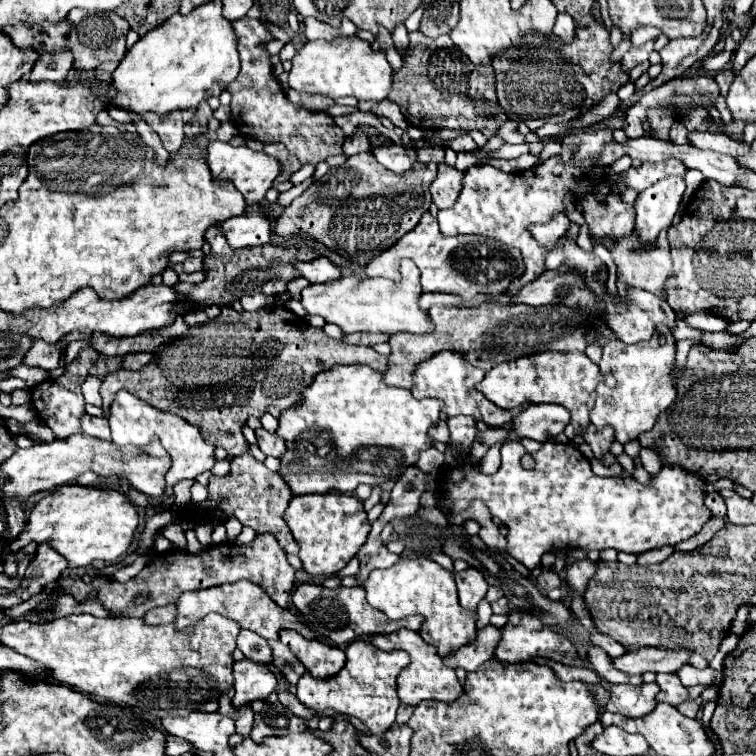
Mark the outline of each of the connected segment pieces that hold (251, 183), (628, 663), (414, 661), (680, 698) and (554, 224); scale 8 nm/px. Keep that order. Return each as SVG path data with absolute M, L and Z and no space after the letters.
M209 142L207 144L207 166L215 182L231 182L243 194L247 206L257 206L265 192L271 188L271 182L279 176L279 162L265 152L253 152L247 146L231 146L229 142Z
M637 648L625 652L621 658L615 658L615 668L627 674L645 674L645 672L677 672L681 666L689 664L693 652L689 650L663 650L663 648Z
M401 628L393 634L385 634L385 636L371 636L371 644L377 646L379 650L405 650L409 656L411 656L411 662L405 670L401 670L401 674L397 676L397 692L399 692L399 698L403 704L411 704L411 706L417 706L421 700L441 700L441 702L451 702L455 700L463 688L455 676L455 670L453 668L447 668L441 660L441 656L437 656L435 648L425 644L421 640L421 636L413 630L407 630L407 628Z
M657 674L657 680L659 684L659 694L657 694L657 702L667 702L671 706L677 706L685 700L691 700L691 698L697 698L707 686L693 686L693 688L685 688L681 682L679 682L679 676L677 674Z
M557 214L549 224L545 226L531 226L531 234L537 238L537 242L541 242L541 246L553 250L557 240L567 232L569 228L569 218L563 214Z

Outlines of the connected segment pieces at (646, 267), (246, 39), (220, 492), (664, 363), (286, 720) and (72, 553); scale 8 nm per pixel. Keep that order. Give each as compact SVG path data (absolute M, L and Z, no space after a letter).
M661 232L661 236L657 238L657 246L647 252L647 254L635 254L635 248L641 242L637 240L637 236L629 234L621 240L617 240L615 248L613 248L613 260L617 264L617 290L619 296L625 300L625 292L627 288L641 288L647 292L653 292L655 296L661 296L663 300L667 300L667 290L665 290L665 280L671 272L671 252L669 252L669 244L667 244L667 232Z
M239 18L233 24L237 36L237 52L241 58L241 72L233 84L229 84L231 92L231 124L245 138L255 138L263 144L281 142L301 164L319 164L329 156L341 152L341 144L347 140L345 132L333 122L333 118L325 112L309 112L291 104L285 98L285 92L279 80L273 74L270 54L261 46L271 40L269 30L261 24L261 20Z
M251 454L235 456L231 460L229 474L227 476L211 476L207 490L209 490L209 498L203 502L195 502L195 506L199 506L199 512L201 512L201 521L202 514L213 522L219 522L219 520L225 522L231 516L237 516L237 520L243 526L251 526L257 534L261 534L261 532L273 534L287 554L297 554L299 546L293 540L293 536L283 520L283 512L291 500L289 486L281 480L281 476L277 472L267 470L263 466L263 462L255 460Z
M657 338L639 344L625 344L615 340L603 348L599 362L601 374L611 374L615 378L615 388L611 390L611 400L599 400L589 412L591 424L595 428L613 426L615 438L621 444L635 440L641 432L647 432L657 422L657 416L671 406L675 400L673 380L669 376L675 360L675 344L659 344Z
M257 700L251 704L251 708L255 712L255 724L251 730L251 738L255 742L261 742L267 736L281 736L281 734L307 730L307 722L303 718L297 718L281 702L271 704L271 702Z
M67 484L57 488L55 494L45 496L27 518L23 532L3 544L3 550L17 554L29 542L49 544L57 554L69 562L69 570L89 566L93 560L119 562L131 546L137 528L135 506L117 490L99 490L95 486Z

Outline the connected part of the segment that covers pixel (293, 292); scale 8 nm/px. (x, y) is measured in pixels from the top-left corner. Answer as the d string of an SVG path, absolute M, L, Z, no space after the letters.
M295 278L287 284L287 294L289 294L289 300L299 300L301 298L301 290L307 286L309 282L305 278Z

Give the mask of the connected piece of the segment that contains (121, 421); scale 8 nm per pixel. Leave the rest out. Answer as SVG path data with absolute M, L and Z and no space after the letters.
M119 390L113 404L111 404L111 414L109 414L109 424L111 424L111 440L117 446L145 446L149 442L153 442L153 438L159 438L163 448L171 454L171 468L165 476L167 486L175 486L181 480L187 478L195 478L207 470L213 468L215 458L213 458L213 446L203 442L201 432L191 426L189 422L185 422L179 416L173 416L169 412L161 412L151 408L149 404L145 404L143 400L139 400L137 396L133 396L127 390Z

